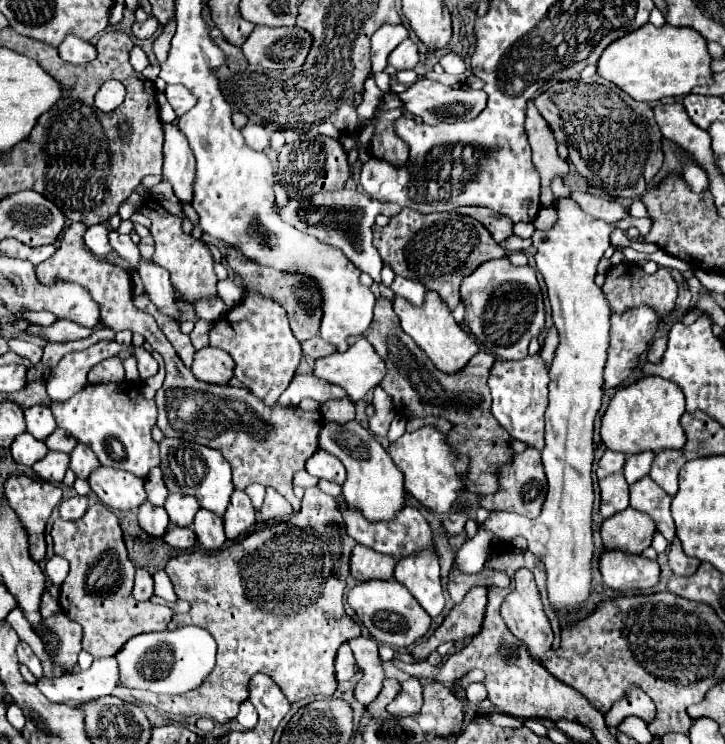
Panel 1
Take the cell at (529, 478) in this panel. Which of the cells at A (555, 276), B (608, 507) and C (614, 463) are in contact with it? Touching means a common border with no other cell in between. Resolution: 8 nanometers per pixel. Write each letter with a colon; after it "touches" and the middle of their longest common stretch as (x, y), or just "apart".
A: touches (543, 501)
B: apart
C: apart

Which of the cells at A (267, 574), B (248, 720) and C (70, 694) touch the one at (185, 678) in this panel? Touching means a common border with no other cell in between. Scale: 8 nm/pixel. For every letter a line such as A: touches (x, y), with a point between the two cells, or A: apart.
A: touches (204, 680)
B: apart
C: touches (118, 668)

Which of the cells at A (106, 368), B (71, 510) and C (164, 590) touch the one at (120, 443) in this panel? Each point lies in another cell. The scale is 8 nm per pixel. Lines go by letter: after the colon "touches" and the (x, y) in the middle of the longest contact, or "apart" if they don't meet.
A: touches (106, 382)
B: apart
C: apart

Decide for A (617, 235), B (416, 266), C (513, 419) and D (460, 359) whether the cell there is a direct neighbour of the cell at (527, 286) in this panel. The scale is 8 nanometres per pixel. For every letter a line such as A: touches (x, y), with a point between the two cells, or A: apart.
A: apart
B: touches (473, 271)
C: touches (511, 359)
D: touches (471, 334)

